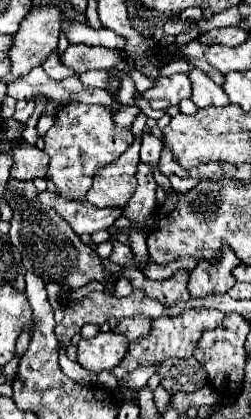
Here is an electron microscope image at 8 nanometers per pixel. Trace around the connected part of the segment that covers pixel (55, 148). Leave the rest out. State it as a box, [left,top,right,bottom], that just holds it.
[44,101,134,199]

